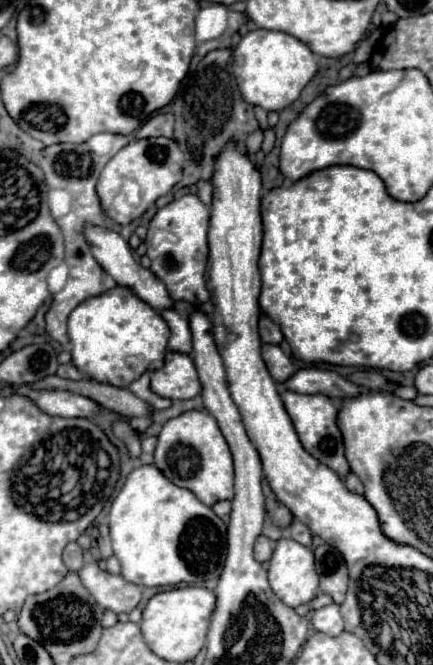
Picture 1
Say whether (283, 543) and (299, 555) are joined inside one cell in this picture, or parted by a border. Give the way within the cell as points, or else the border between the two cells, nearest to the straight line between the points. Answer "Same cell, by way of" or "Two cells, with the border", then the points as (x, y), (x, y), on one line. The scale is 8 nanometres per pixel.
Same cell, by way of (286, 555)

